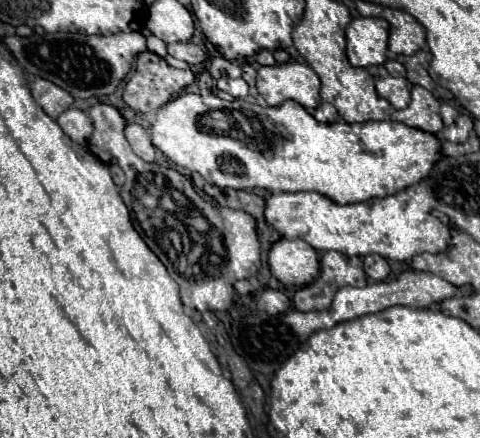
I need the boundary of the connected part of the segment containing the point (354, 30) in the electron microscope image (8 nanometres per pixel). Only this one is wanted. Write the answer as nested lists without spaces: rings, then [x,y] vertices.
[[[355,18],[345,28],[351,66],[377,66],[387,60],[389,30],[375,18]]]

